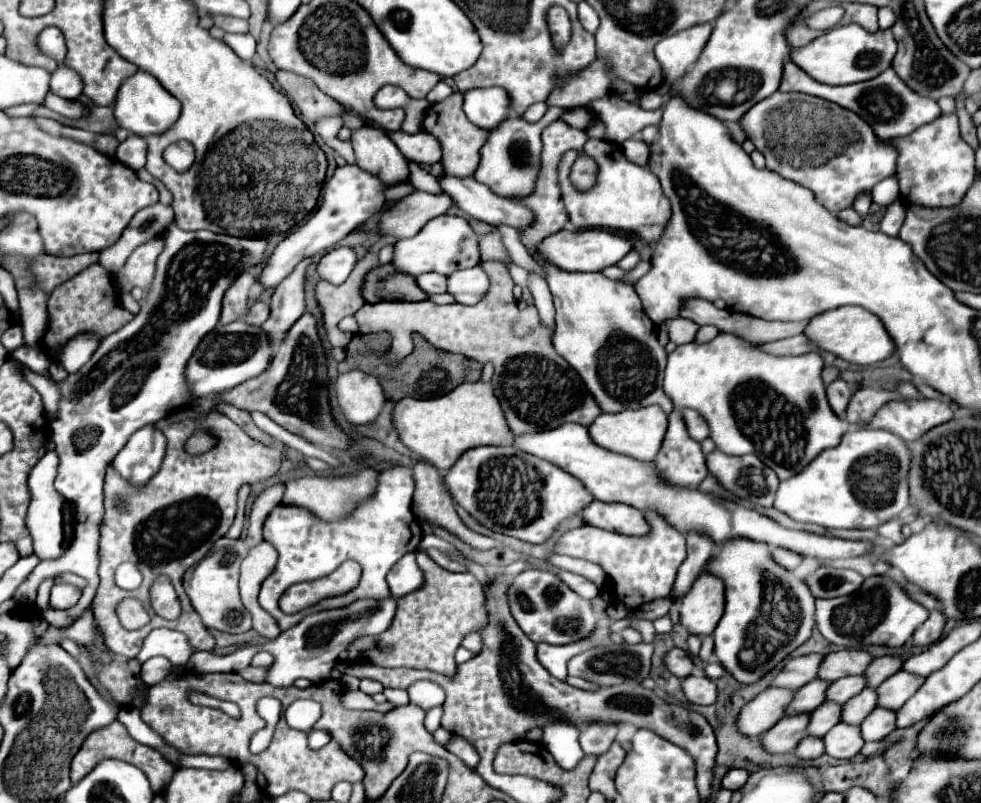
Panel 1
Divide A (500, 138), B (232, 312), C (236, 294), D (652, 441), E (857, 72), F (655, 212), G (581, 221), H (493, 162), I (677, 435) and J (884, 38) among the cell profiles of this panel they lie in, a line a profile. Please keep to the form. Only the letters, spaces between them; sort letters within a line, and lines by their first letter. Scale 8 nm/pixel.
A H
B C
D
E J
F G
I

